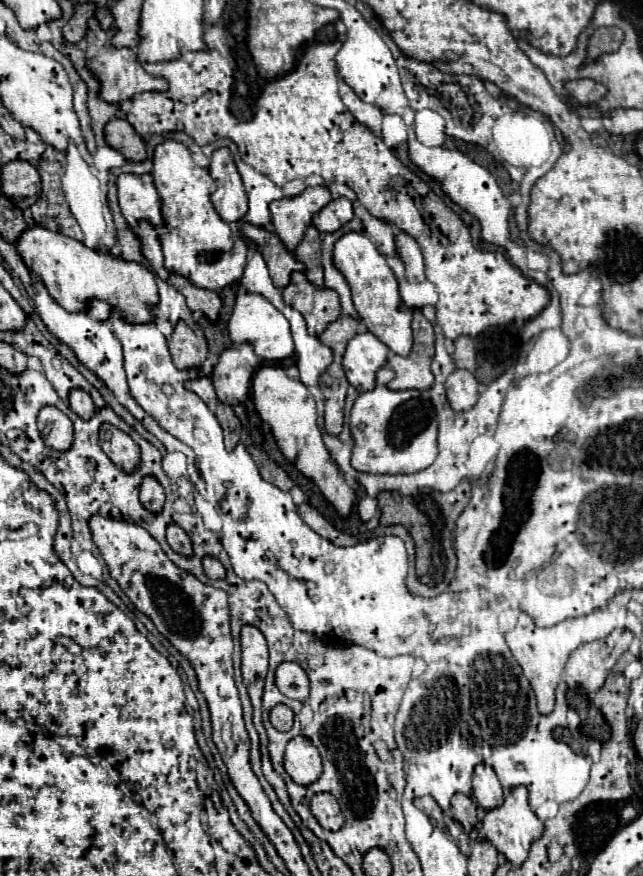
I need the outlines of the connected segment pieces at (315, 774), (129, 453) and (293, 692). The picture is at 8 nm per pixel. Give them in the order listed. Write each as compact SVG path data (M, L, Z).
M296 736L286 746L284 768L296 784L308 786L308 784L316 782L322 774L320 752L316 750L316 746L308 738Z
M108 422L100 426L100 446L116 466L124 468L124 472L132 472L140 462L140 448L136 448L136 442Z
M284 662L276 670L276 686L280 692L294 700L306 700L310 692L308 674L296 662Z

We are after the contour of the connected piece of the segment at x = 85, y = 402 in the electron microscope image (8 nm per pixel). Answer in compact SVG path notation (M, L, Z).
M82 388L70 390L68 400L70 400L70 408L72 408L80 418L84 418L84 420L92 418L92 414L94 414L94 402L92 402L92 398L90 398L90 394L88 394L86 390L82 390Z

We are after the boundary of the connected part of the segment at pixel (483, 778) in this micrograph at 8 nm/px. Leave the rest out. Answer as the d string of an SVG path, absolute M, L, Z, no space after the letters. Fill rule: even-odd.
M478 764L472 776L472 796L476 798L482 810L496 808L504 802L504 788L496 776L496 772L488 764Z

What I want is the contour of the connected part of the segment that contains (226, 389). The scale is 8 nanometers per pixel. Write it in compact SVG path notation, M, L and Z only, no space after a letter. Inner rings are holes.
M240 344L224 350L212 372L218 400L230 406L244 402L258 364L260 360L252 352L250 344Z

